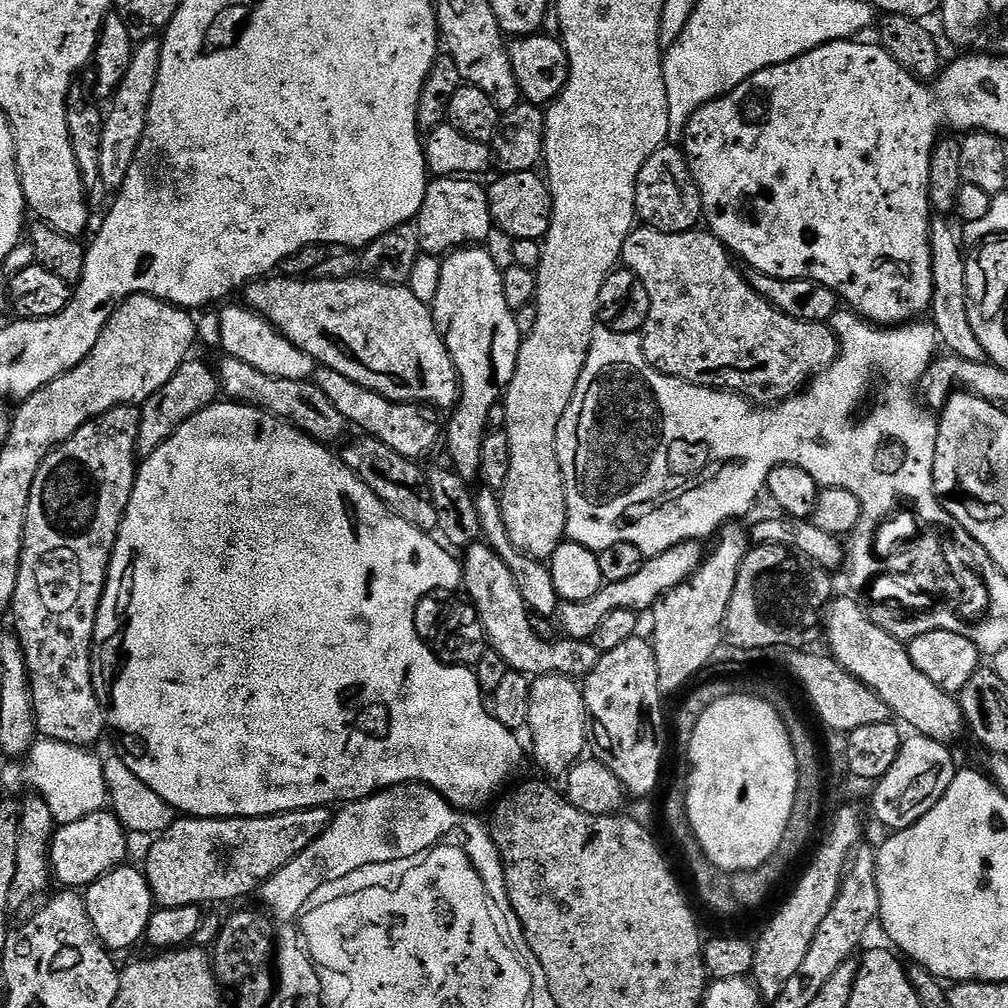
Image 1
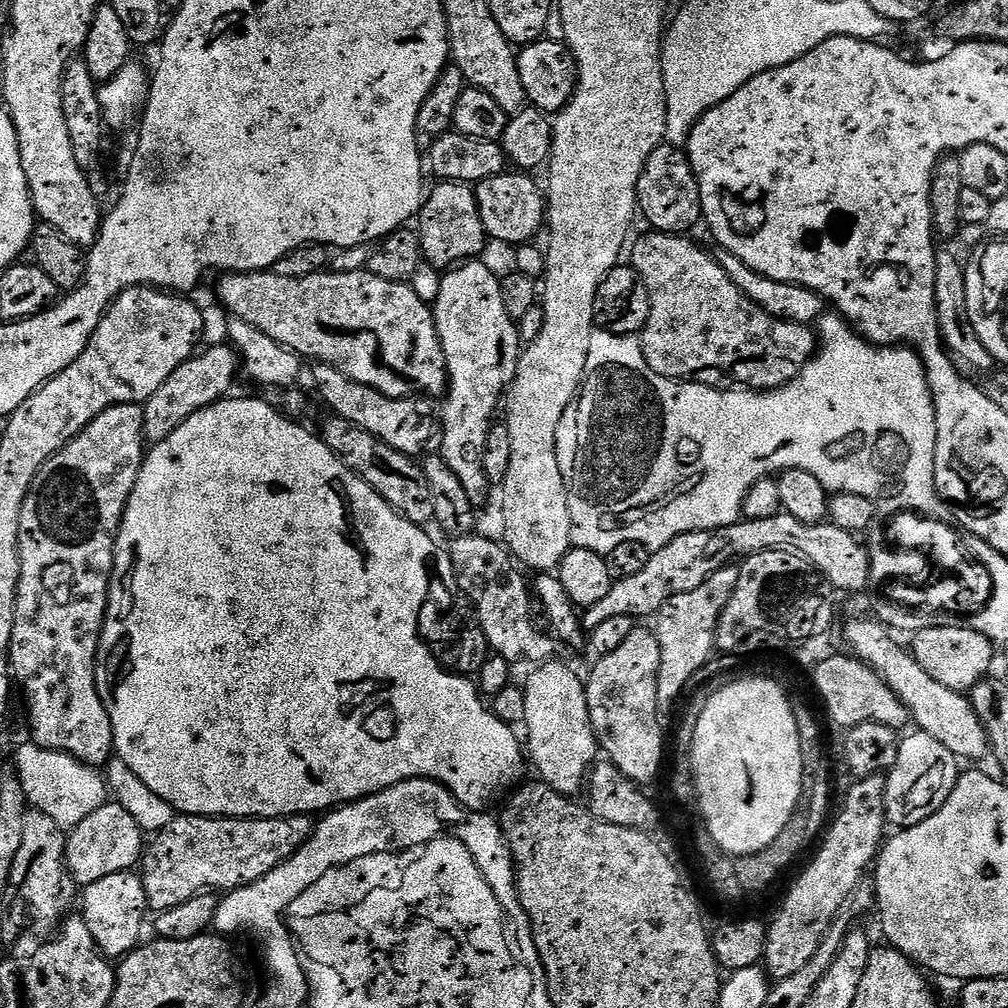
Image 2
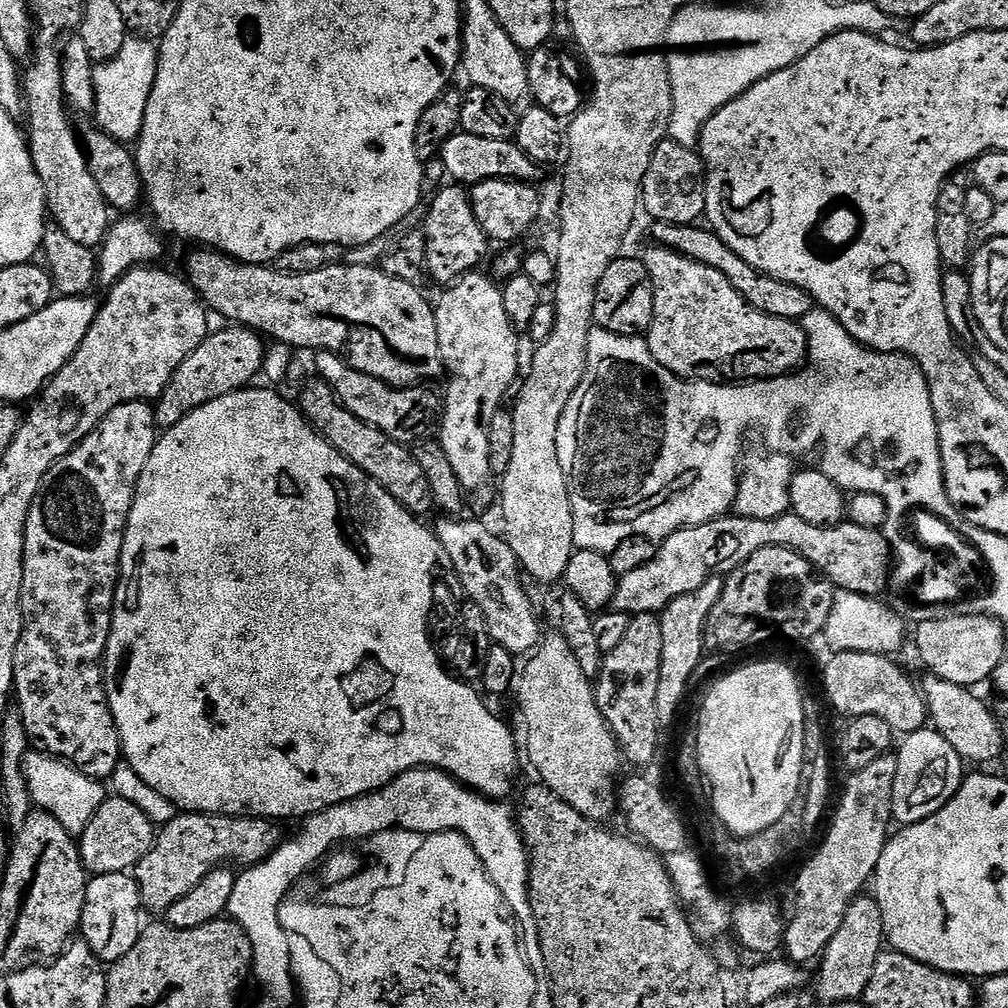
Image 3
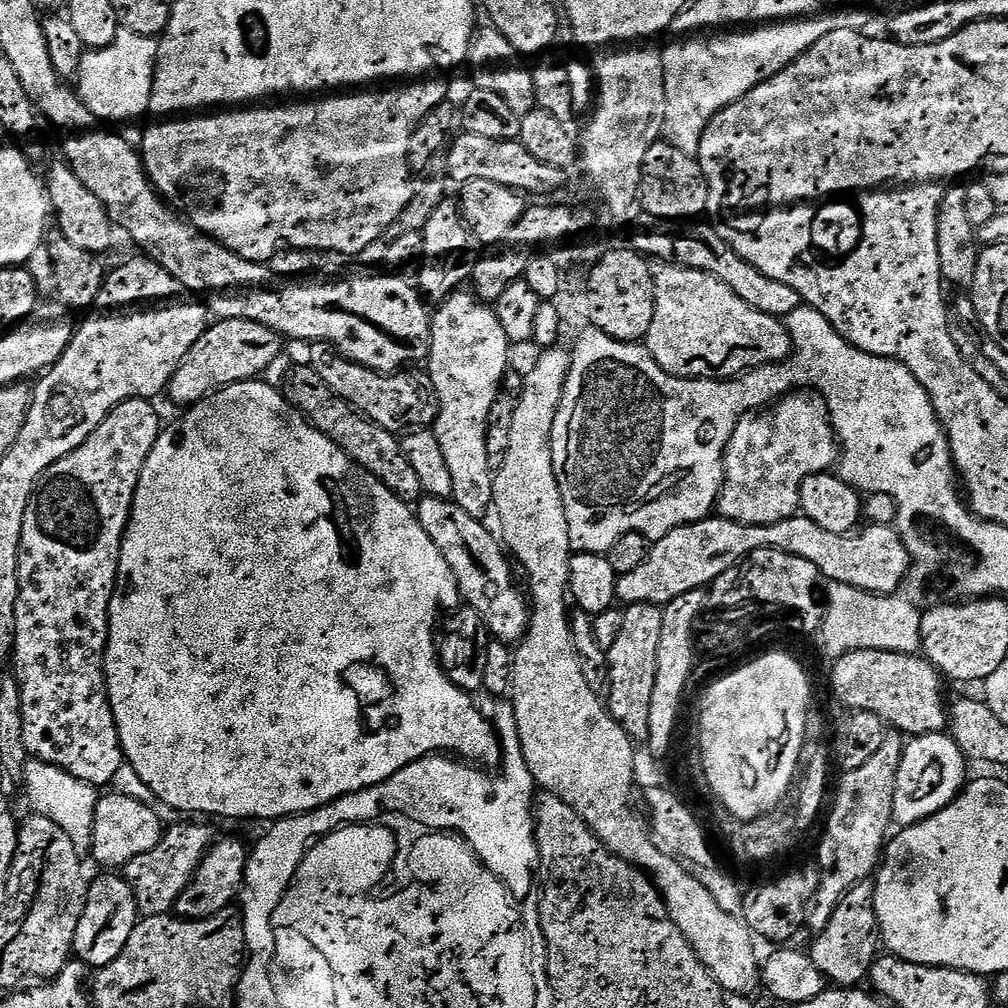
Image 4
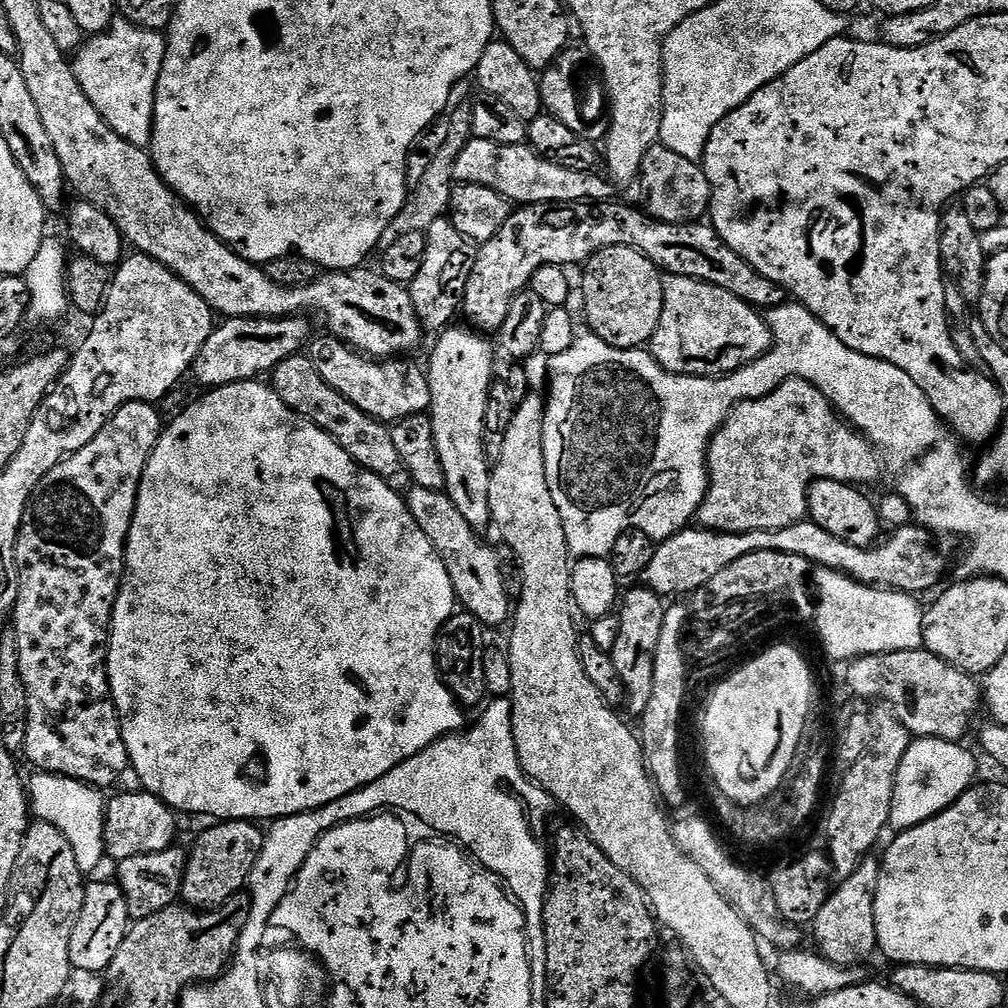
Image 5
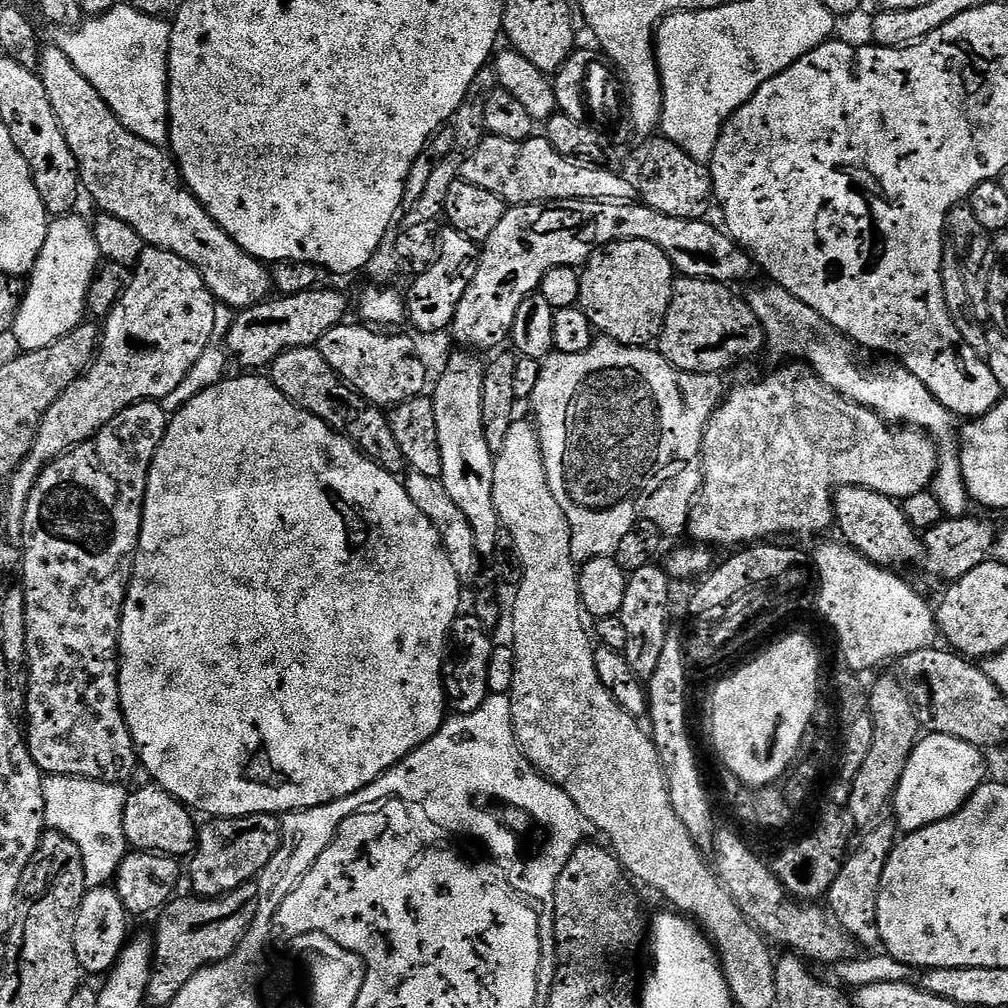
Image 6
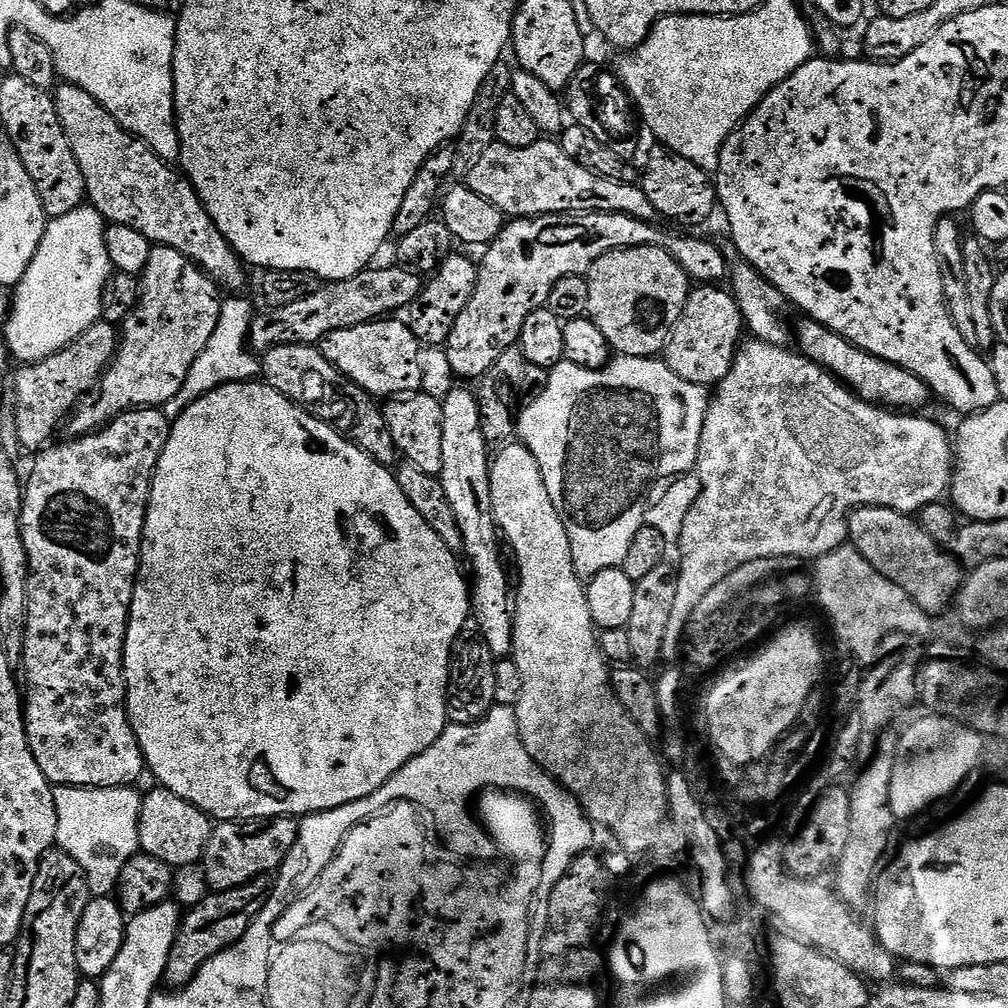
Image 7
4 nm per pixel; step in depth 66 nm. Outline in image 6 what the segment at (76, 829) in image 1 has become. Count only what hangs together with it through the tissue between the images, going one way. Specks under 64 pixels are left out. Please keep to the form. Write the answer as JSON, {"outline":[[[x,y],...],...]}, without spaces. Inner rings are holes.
{"outline":[[[155,782],[133,791],[124,807],[124,833],[138,852],[158,852],[161,856],[184,858],[196,847],[198,824],[193,813]]]}

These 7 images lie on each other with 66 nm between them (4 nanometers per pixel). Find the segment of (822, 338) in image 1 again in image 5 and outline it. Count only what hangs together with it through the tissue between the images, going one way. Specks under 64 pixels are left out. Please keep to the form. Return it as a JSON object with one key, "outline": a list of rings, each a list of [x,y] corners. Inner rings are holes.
{"outline":[[[668,276],[665,279],[662,318],[658,318],[658,330],[654,330],[652,335],[650,351],[667,372],[676,376],[726,376],[762,358],[772,349],[773,343],[767,319],[746,301],[739,300],[716,284],[707,284],[694,278]]]}

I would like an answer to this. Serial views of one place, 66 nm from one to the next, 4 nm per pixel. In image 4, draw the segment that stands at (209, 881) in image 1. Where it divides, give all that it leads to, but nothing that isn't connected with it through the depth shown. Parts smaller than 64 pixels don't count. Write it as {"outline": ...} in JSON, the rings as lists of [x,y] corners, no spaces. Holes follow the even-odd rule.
{"outline":[[[177,822],[165,831],[158,846],[154,846],[150,854],[138,854],[138,858],[124,865],[122,875],[130,890],[134,890],[137,913],[141,917],[169,915],[186,886],[190,886],[194,874],[204,861],[204,855],[213,843],[214,835],[206,825]]]}

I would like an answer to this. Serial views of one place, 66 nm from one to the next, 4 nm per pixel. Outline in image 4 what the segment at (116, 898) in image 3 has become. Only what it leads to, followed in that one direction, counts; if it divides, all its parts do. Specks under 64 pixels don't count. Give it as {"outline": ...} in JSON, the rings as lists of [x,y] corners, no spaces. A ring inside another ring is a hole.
{"outline":[[[120,874],[104,875],[108,876],[100,876],[97,880],[95,877],[89,883],[86,910],[82,910],[72,943],[75,959],[92,970],[110,966],[110,962],[126,950],[126,942],[130,942],[130,934],[134,934],[138,923],[134,890],[130,890],[127,880]]]}

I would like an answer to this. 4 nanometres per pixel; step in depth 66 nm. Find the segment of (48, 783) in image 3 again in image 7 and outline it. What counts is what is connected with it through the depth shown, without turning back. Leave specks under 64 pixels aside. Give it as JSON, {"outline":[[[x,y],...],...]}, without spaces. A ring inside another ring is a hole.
{"outline":[[[60,786],[55,789],[56,797],[56,844],[59,851],[68,852],[70,858],[80,867],[83,879],[96,880],[101,876],[108,881],[116,874],[121,865],[131,856],[140,852],[140,839],[136,822],[140,817],[141,797],[132,786],[123,788],[73,788]]]}

